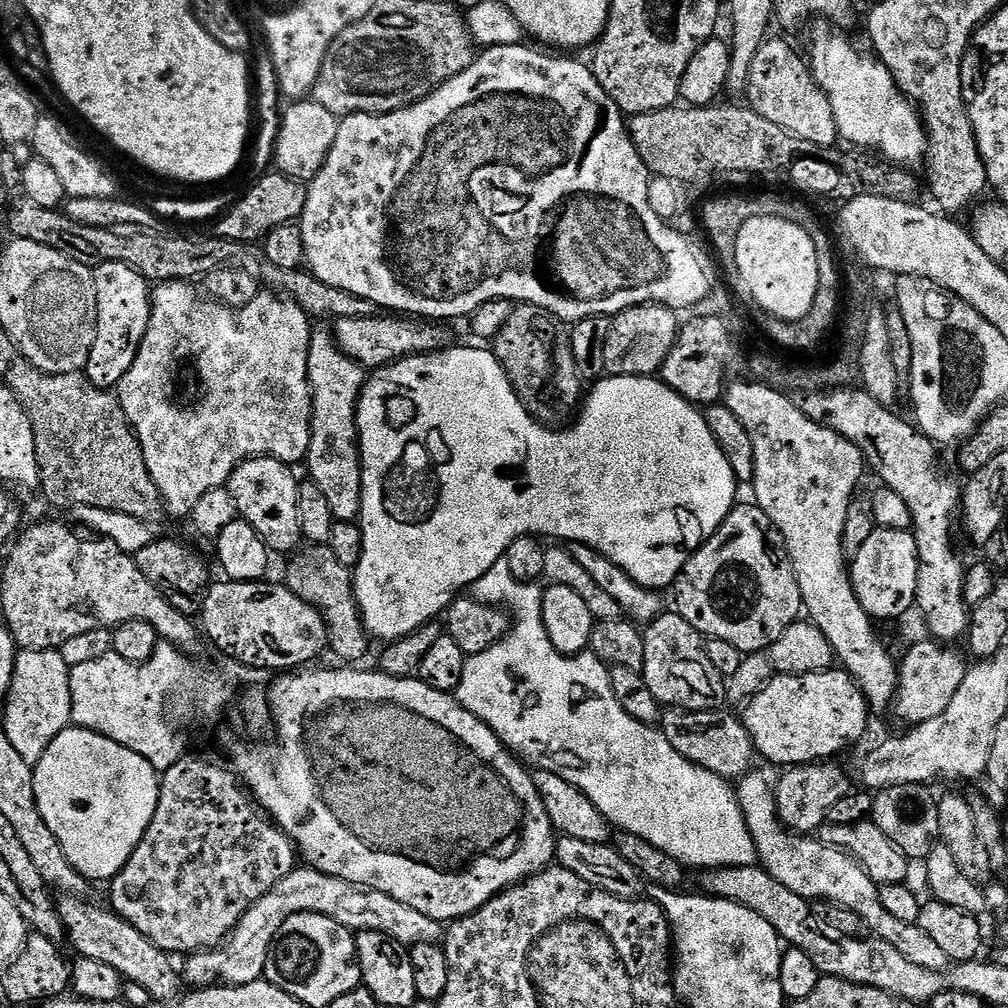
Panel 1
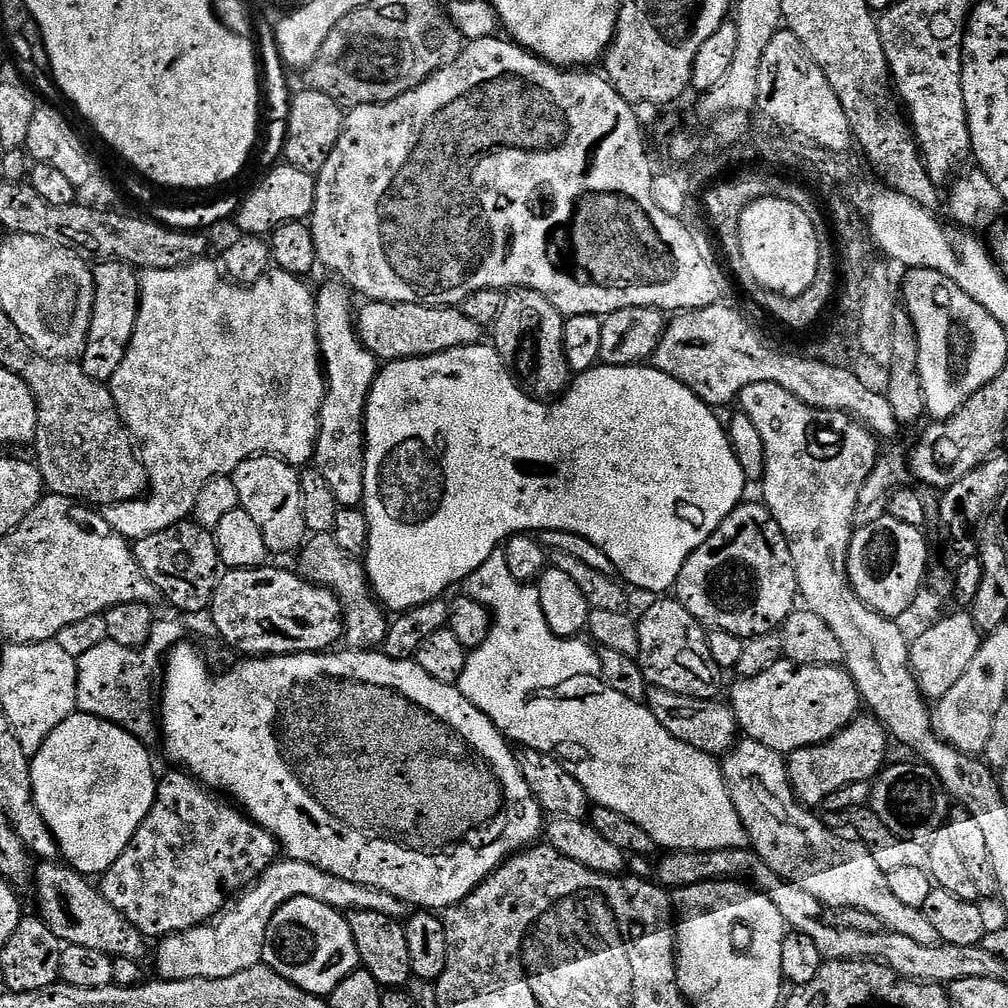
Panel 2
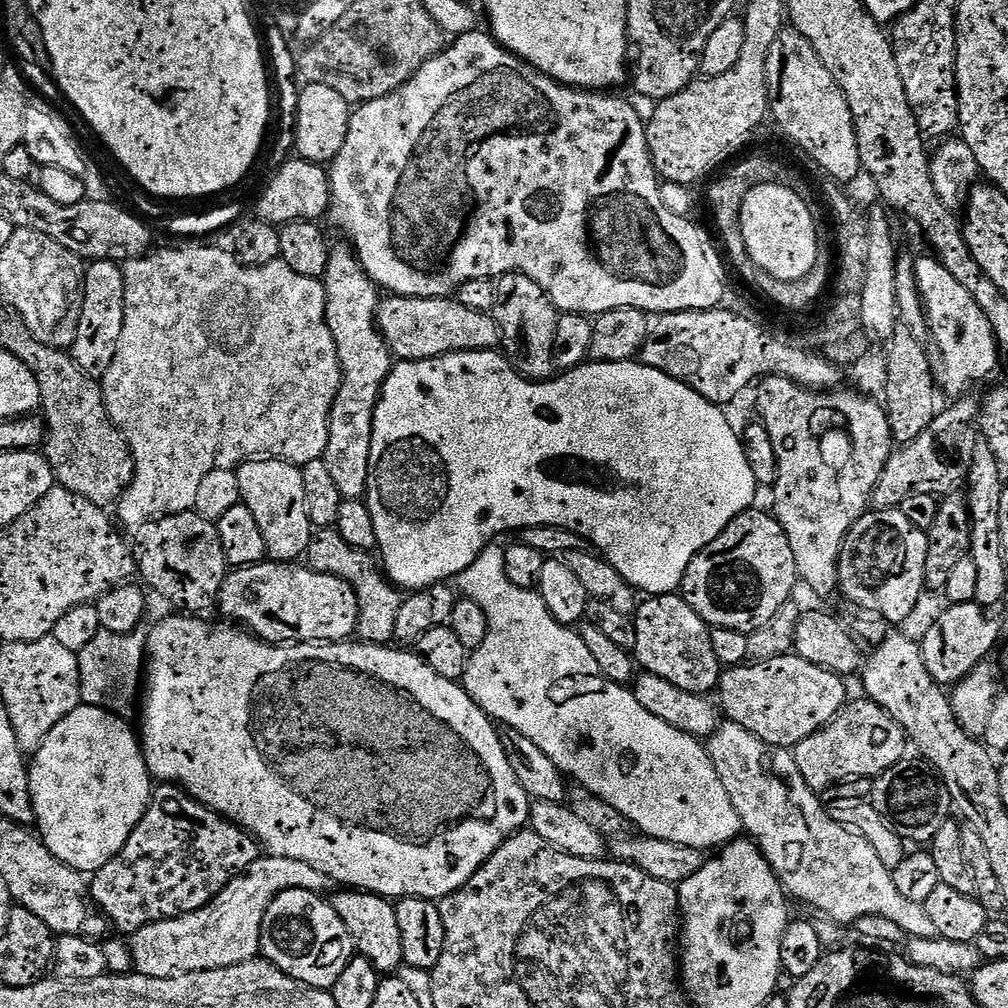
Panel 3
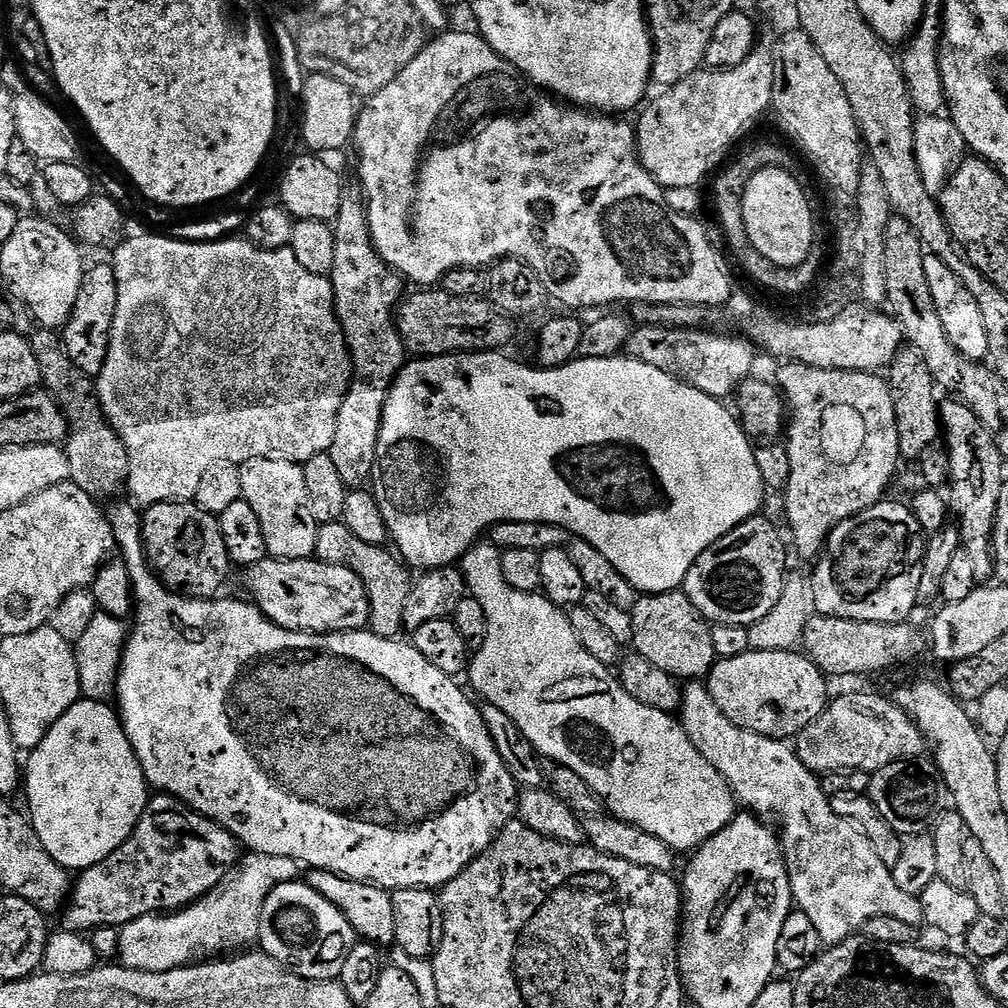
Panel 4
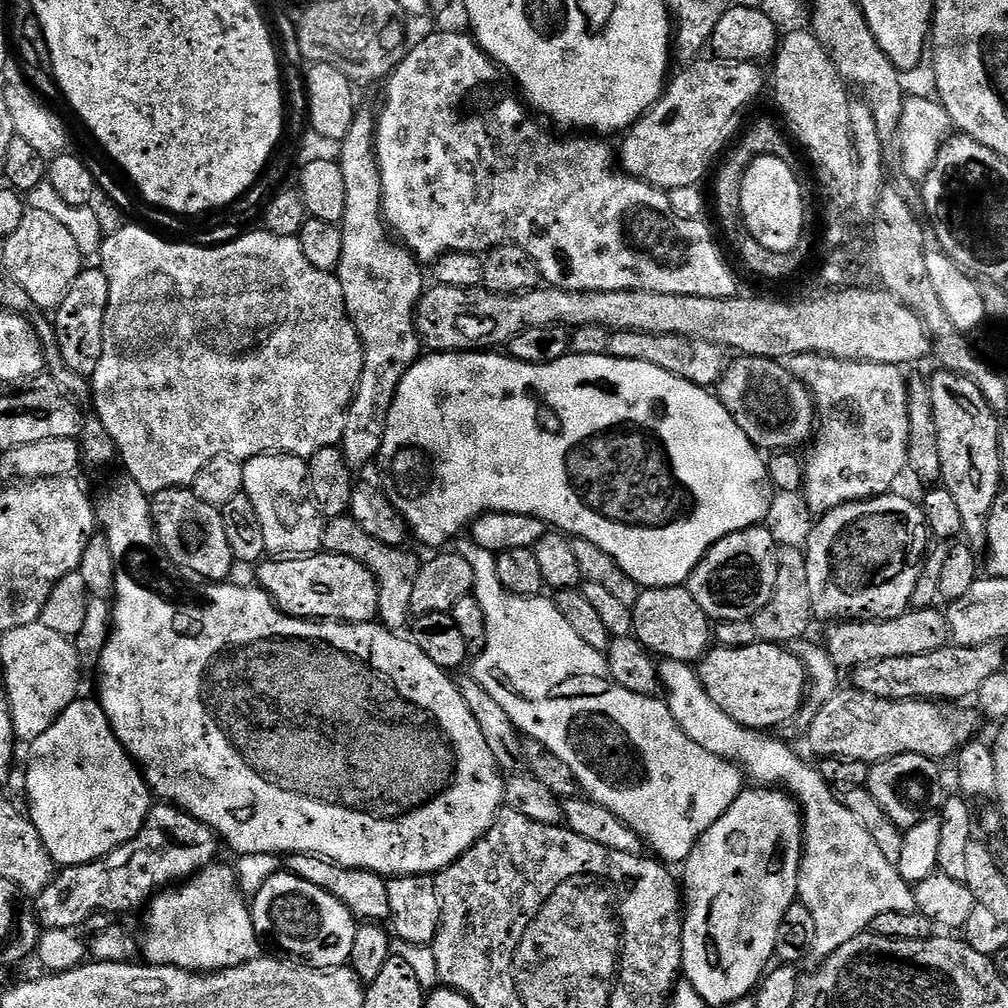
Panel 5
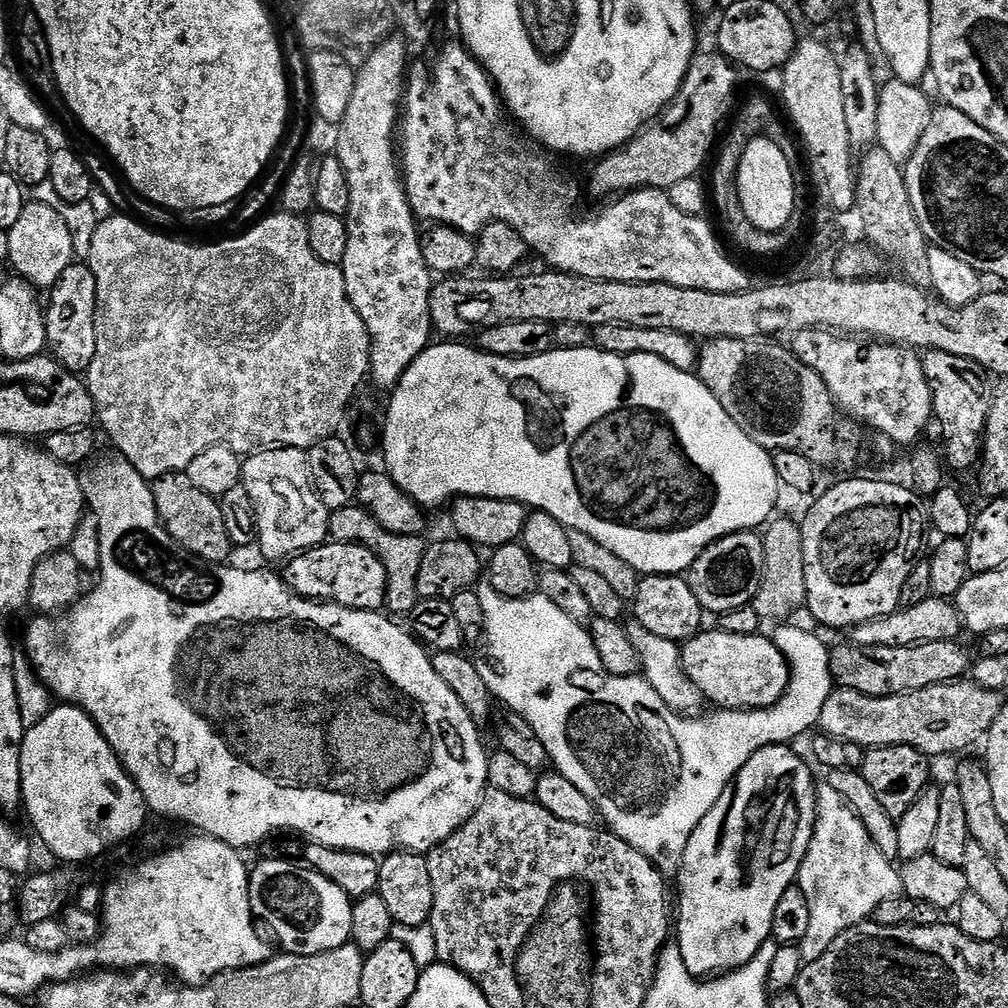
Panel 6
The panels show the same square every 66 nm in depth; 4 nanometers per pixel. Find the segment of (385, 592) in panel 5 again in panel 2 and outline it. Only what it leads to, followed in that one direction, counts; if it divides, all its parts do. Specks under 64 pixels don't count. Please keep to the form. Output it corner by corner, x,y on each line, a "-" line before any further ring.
326,532
309,535
298,549
299,575
311,584
329,588
340,604
343,621
342,640
352,650
376,650
381,647
390,625
385,609
377,602
366,577
361,561
343,552
335,544
335,538

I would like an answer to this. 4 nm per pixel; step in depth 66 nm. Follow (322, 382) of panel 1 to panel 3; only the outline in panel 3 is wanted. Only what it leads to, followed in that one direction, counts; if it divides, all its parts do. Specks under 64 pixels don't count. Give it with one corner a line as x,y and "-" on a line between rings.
347,243
333,247
322,277
326,300
325,320
334,340
340,363
340,389
328,415
328,441
323,454
326,470
345,500
359,500
368,491
368,459
372,441
372,414
394,357
376,326
376,307
382,299
371,278
360,267

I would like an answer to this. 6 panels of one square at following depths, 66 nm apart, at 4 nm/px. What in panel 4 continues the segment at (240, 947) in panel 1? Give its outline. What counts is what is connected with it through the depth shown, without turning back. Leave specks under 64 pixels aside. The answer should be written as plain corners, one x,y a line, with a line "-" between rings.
247,853
245,857
230,868
215,888
195,902
166,915
139,916
121,927
117,933
119,965
148,973
164,973
189,965
202,952
253,943
259,937
261,908
270,890
297,879
300,866
296,860
282,855

